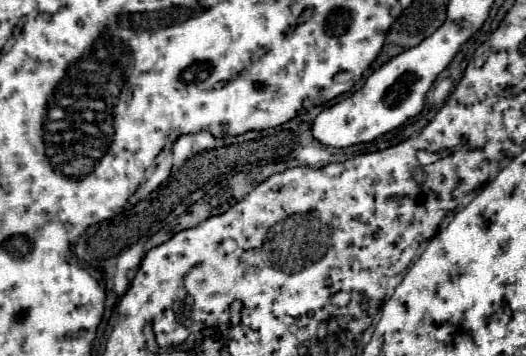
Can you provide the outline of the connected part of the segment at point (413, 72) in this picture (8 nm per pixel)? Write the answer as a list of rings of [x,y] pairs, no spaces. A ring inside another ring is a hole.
[[[446,23],[442,25],[442,29],[438,29],[434,35],[430,35],[428,39],[424,39],[418,47],[412,47],[410,51],[404,51],[402,55],[390,59],[386,65],[382,65],[380,69],[376,69],[364,83],[362,89],[358,89],[356,93],[352,93],[348,99],[342,99],[340,103],[324,109],[312,125],[312,133],[314,137],[328,147],[350,147],[350,145],[358,145],[358,143],[370,143],[378,137],[382,137],[384,133],[400,127],[406,119],[416,117],[422,109],[424,109],[424,99],[428,89],[432,87],[432,83],[436,81],[436,77],[448,67],[448,63],[454,59],[454,55],[458,53],[460,45],[466,41],[466,37],[460,37],[458,33],[462,31],[454,31],[454,29],[446,29]]]

